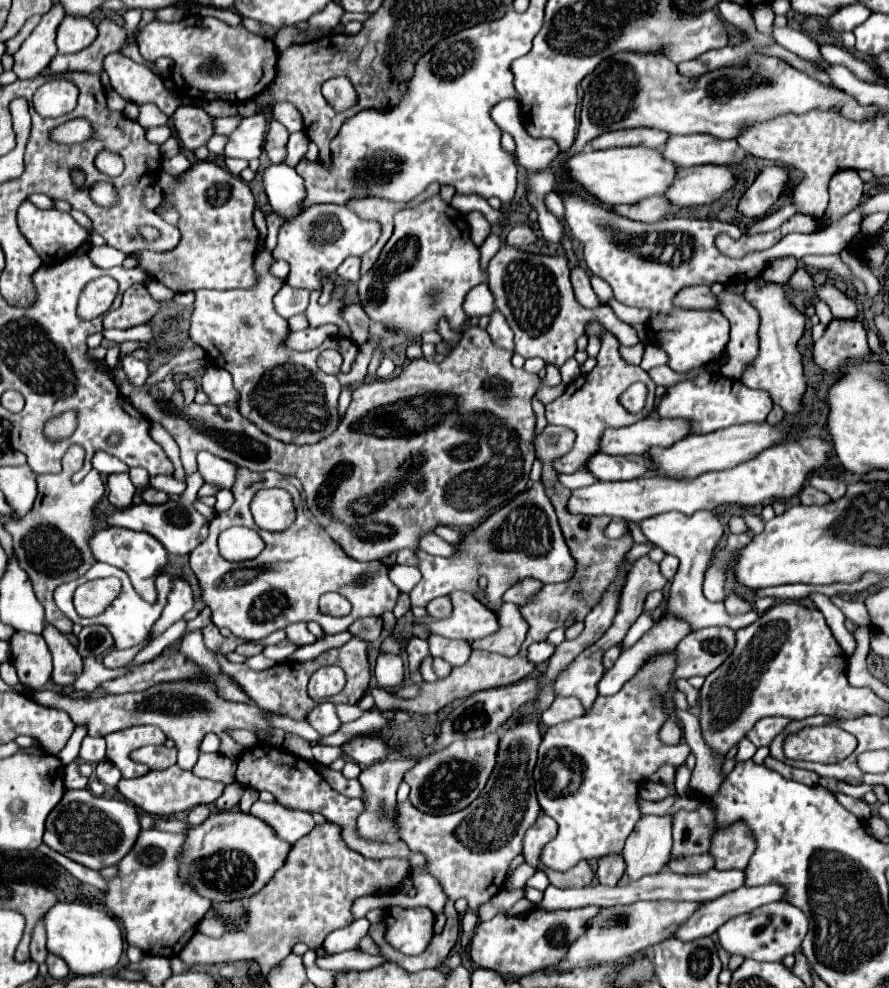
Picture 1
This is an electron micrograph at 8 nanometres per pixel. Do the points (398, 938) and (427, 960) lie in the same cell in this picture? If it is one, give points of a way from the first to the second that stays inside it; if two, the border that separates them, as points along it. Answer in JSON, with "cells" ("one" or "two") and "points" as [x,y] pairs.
{"cells":"two","points":[[384,920],[384,923],[386,923],[385,942],[388,942],[389,946],[393,947],[393,950],[407,956],[421,955],[428,948],[435,934]]}

